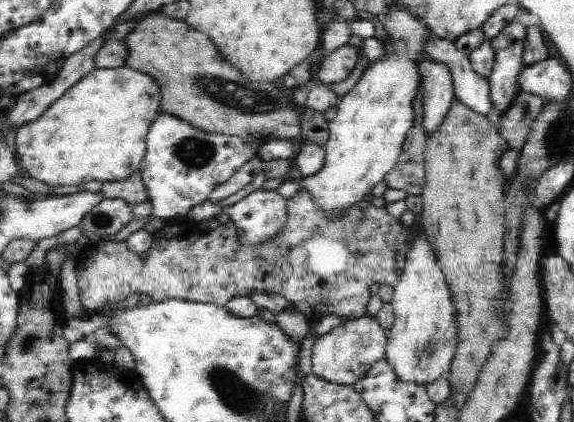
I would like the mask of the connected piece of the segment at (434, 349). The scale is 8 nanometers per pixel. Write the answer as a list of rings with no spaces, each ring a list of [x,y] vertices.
[[[422,231],[409,245],[402,255],[399,272],[392,281],[394,294],[390,304],[394,307],[395,319],[391,329],[387,331],[386,355],[388,364],[393,367],[397,377],[405,382],[415,382],[415,385],[427,385],[449,372],[449,365],[458,345],[456,309],[453,308],[452,297],[449,296],[448,285],[441,266],[427,242]]]

